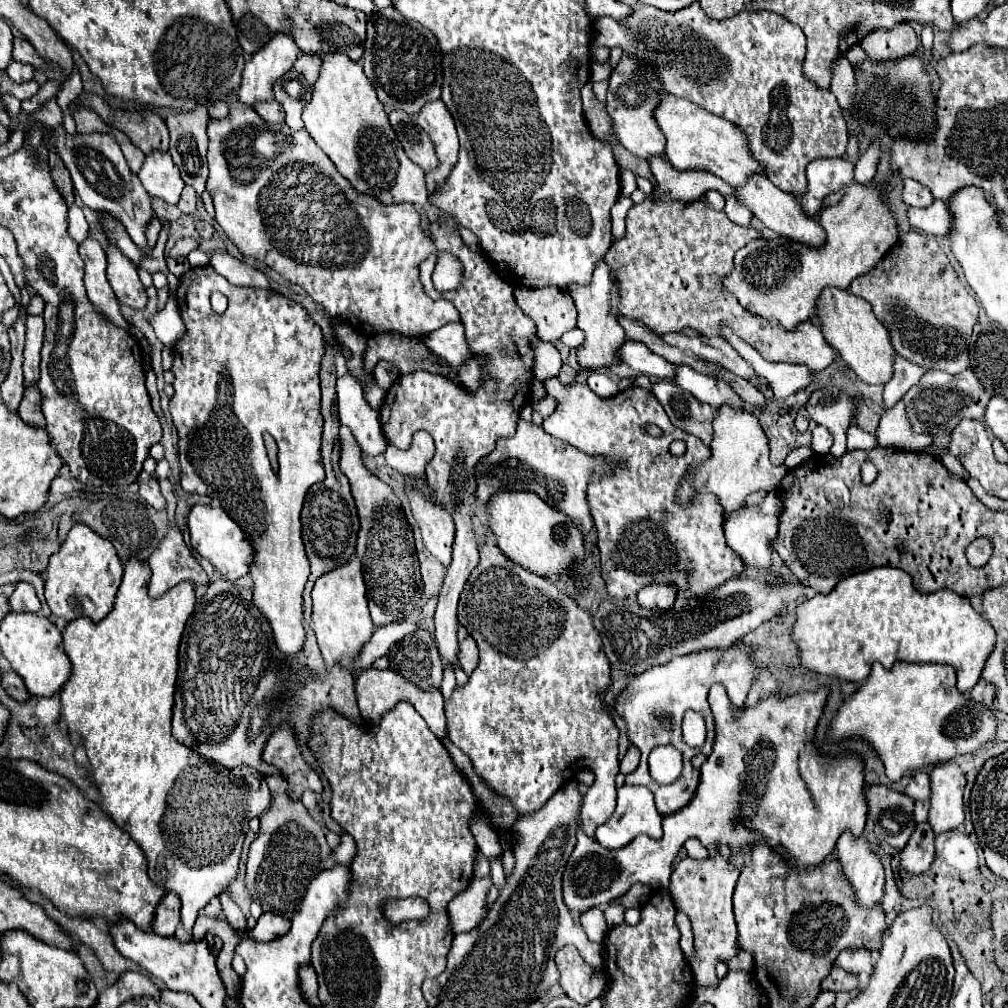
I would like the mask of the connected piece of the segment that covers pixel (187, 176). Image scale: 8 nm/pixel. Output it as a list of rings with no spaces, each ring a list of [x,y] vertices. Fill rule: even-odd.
[[[198,108],[192,112],[180,112],[166,118],[170,130],[170,156],[180,168],[182,180],[200,196],[208,180],[208,112]]]

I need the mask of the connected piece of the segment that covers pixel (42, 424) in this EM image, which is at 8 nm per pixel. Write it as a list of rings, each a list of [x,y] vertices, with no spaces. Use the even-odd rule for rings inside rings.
[[[32,386],[32,390],[26,390],[24,392],[24,398],[22,398],[22,404],[18,408],[18,416],[28,424],[28,426],[34,426],[34,428],[46,428],[46,420],[44,420],[44,414],[40,410],[40,392],[36,386]]]

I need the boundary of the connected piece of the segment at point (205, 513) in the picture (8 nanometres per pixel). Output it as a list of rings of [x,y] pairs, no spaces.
[[[196,504],[188,514],[188,532],[192,548],[206,560],[212,562],[212,566],[230,582],[236,582],[242,578],[250,566],[250,544],[242,536],[240,526],[228,518],[228,514],[218,506],[204,506]]]

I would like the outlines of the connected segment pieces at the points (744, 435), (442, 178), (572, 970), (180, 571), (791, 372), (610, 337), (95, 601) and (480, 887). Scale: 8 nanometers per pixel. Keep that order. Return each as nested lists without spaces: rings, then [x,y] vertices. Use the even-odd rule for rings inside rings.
[[[722,406],[718,408],[718,416],[714,418],[714,440],[712,440],[712,456],[710,460],[702,462],[702,468],[692,470],[692,476],[684,478],[678,488],[678,500],[688,502],[694,494],[710,492],[716,494],[724,514],[730,514],[730,510],[738,510],[742,502],[746,502],[746,496],[756,490],[778,490],[782,478],[786,476],[788,468],[776,468],[770,464],[770,448],[768,438],[760,426],[760,420],[748,412],[746,408],[734,408],[734,406]]]
[[[434,100],[426,104],[416,116],[416,120],[418,120],[418,126],[430,136],[438,156],[438,166],[426,172],[426,188],[428,188],[428,194],[432,196],[438,190],[442,190],[448,174],[456,164],[456,158],[458,158],[456,124],[442,100]]]
[[[562,948],[556,954],[558,970],[562,974],[560,986],[564,988],[564,994],[572,998],[578,1004],[586,1004],[592,998],[598,998],[606,992],[608,980],[606,978],[594,978],[592,966],[584,964],[580,954],[574,948]]]
[[[160,480],[160,488],[162,488],[162,494],[164,494],[164,498],[168,502],[166,512],[168,512],[168,518],[170,518],[170,530],[166,534],[166,540],[162,540],[158,550],[154,550],[154,554],[148,558],[148,566],[150,566],[150,572],[152,572],[150,584],[148,584],[148,596],[150,598],[160,598],[160,596],[164,596],[170,590],[170,586],[176,586],[178,582],[186,582],[186,580],[192,582],[196,592],[198,592],[198,590],[206,588],[210,584],[210,580],[206,576],[206,572],[202,570],[202,566],[198,564],[198,560],[190,554],[190,548],[184,544],[182,532],[178,528],[174,528],[174,510],[176,510],[174,486],[170,484],[170,480]]]
[[[722,324],[722,336],[736,349],[740,355],[754,368],[758,376],[766,378],[774,390],[774,398],[788,398],[798,390],[804,390],[814,382],[814,372],[806,366],[784,364],[784,362],[768,362],[748,343],[740,339],[734,330]]]
[[[600,258],[596,268],[594,268],[590,286],[586,286],[586,288],[570,286],[568,292],[574,298],[574,304],[578,308],[578,328],[582,328],[584,334],[586,334],[586,342],[584,342],[582,350],[578,350],[580,366],[586,368],[586,370],[594,370],[594,368],[616,364],[618,362],[616,350],[626,340],[626,332],[618,322],[618,316],[620,316],[620,310],[618,310],[620,286],[618,286],[618,278],[614,276],[614,270],[610,268],[610,264],[604,258]]]
[[[76,524],[66,536],[64,544],[56,554],[50,556],[50,564],[46,568],[44,596],[56,618],[64,618],[72,622],[76,618],[90,618],[92,622],[104,620],[112,606],[122,580],[122,562],[114,546],[90,530],[86,524]]]
[[[490,876],[482,880],[474,878],[466,890],[462,890],[458,896],[450,900],[448,916],[454,934],[470,932],[486,916],[486,892],[490,886]]]

